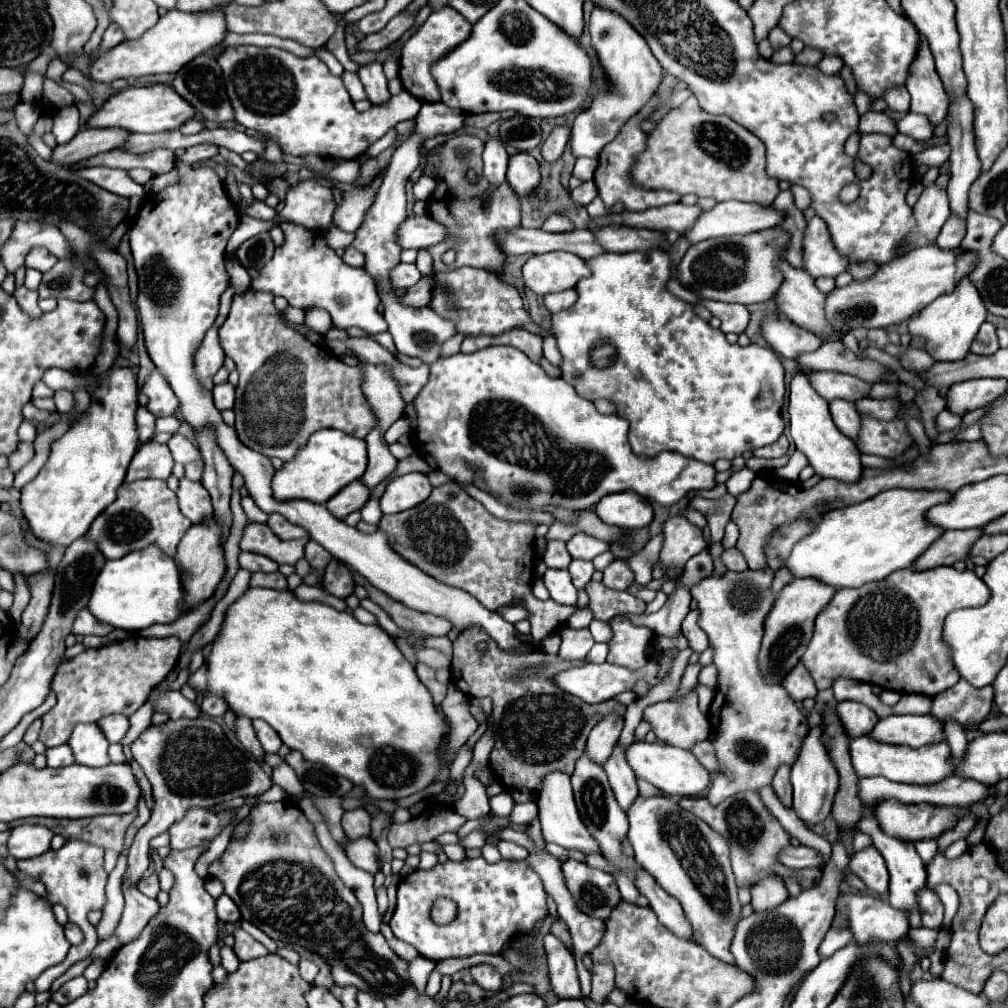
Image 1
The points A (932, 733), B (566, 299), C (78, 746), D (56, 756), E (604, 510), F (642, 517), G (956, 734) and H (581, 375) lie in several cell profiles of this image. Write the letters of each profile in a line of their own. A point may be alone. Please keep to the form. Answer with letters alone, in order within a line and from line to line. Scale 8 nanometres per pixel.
A
B
C
D
E F
G
H

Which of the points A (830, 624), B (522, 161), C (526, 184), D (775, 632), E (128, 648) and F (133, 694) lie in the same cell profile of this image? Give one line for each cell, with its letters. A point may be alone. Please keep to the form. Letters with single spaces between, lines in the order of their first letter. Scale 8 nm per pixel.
A
B C
D
E F

